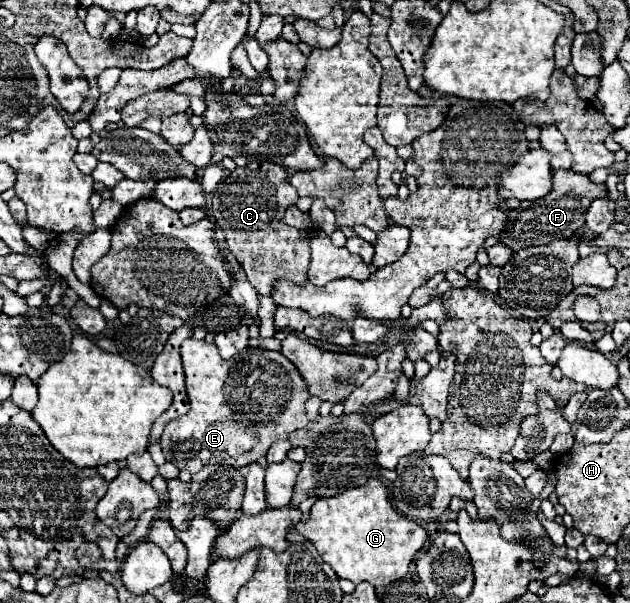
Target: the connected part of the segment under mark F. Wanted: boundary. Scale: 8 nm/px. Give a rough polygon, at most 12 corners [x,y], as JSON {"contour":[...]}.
{"contour":[[553,173],[537,201],[509,211],[499,243],[511,251],[569,239],[605,185]]}

